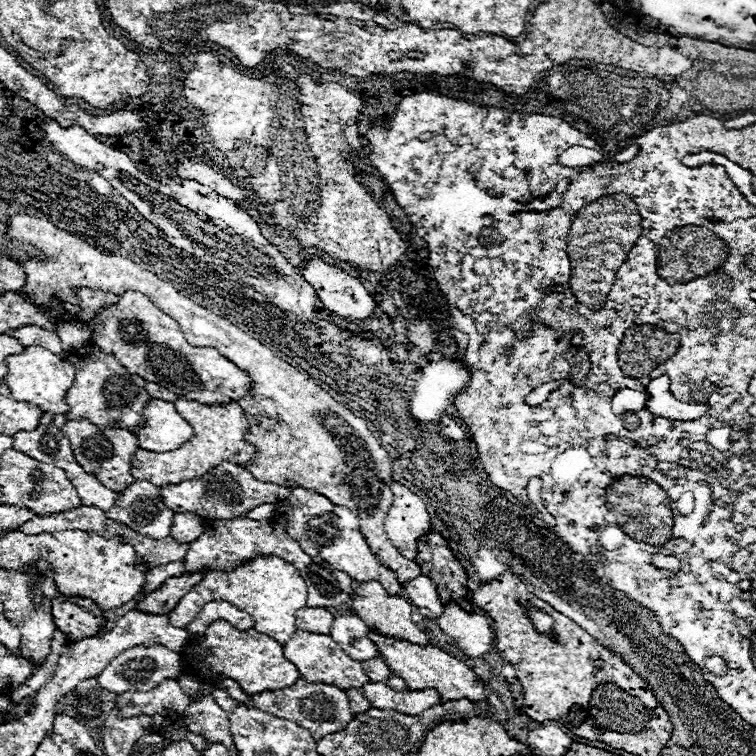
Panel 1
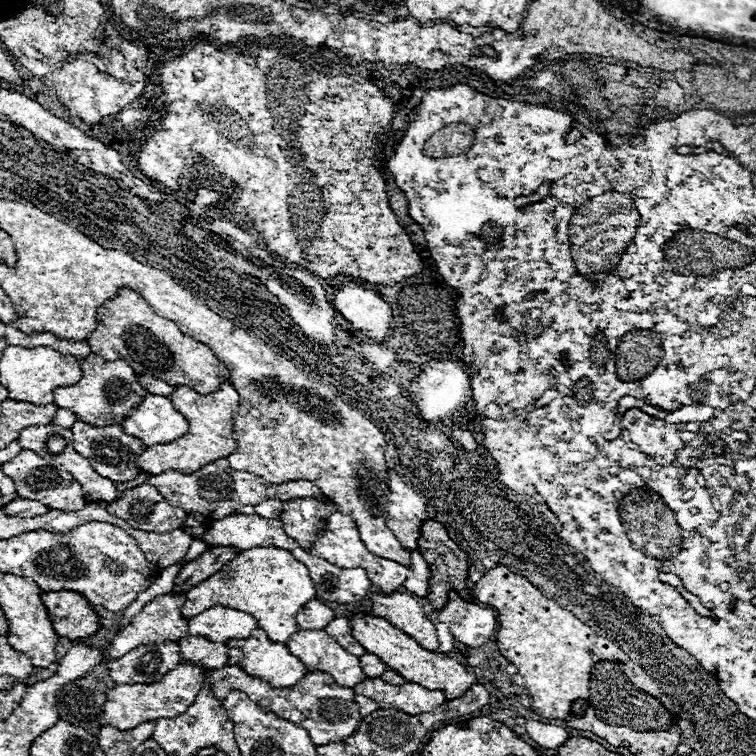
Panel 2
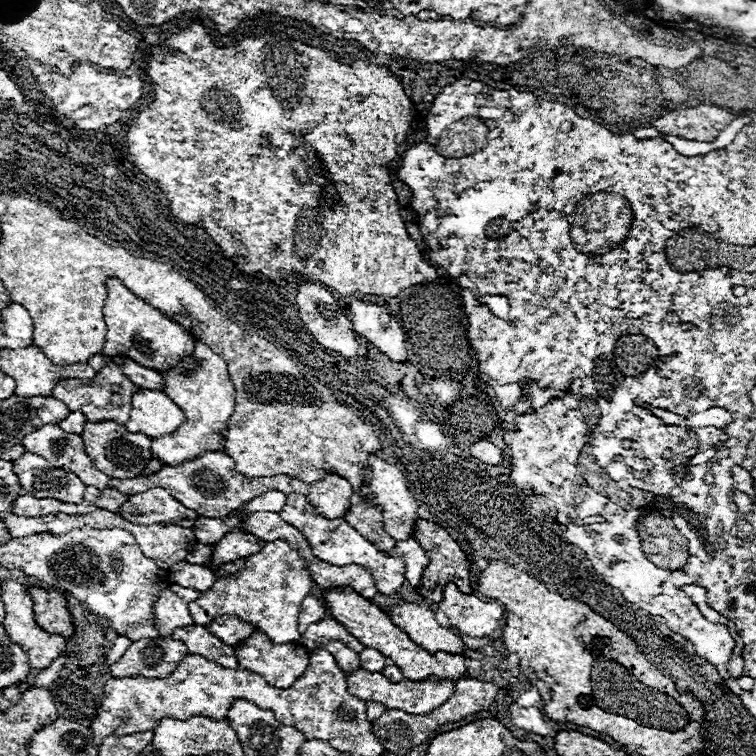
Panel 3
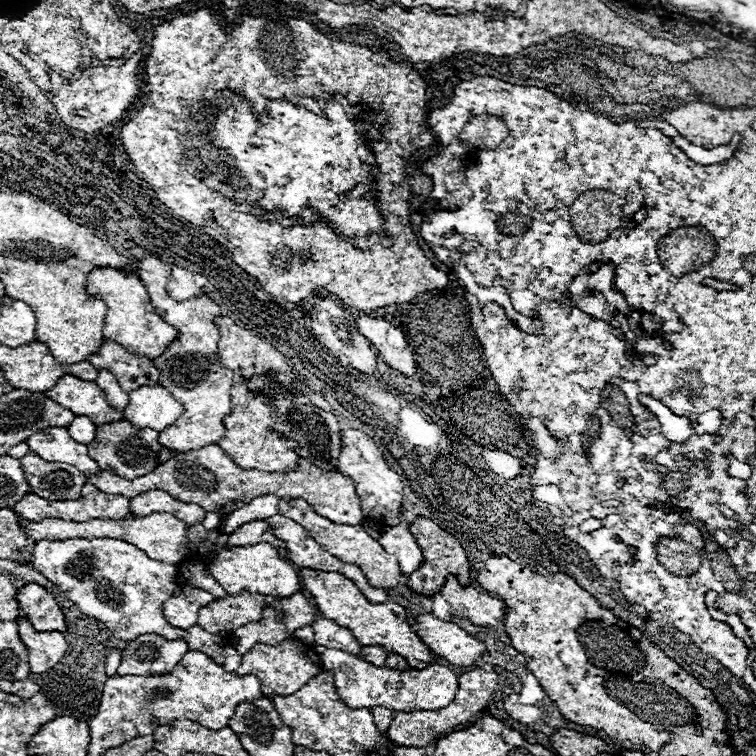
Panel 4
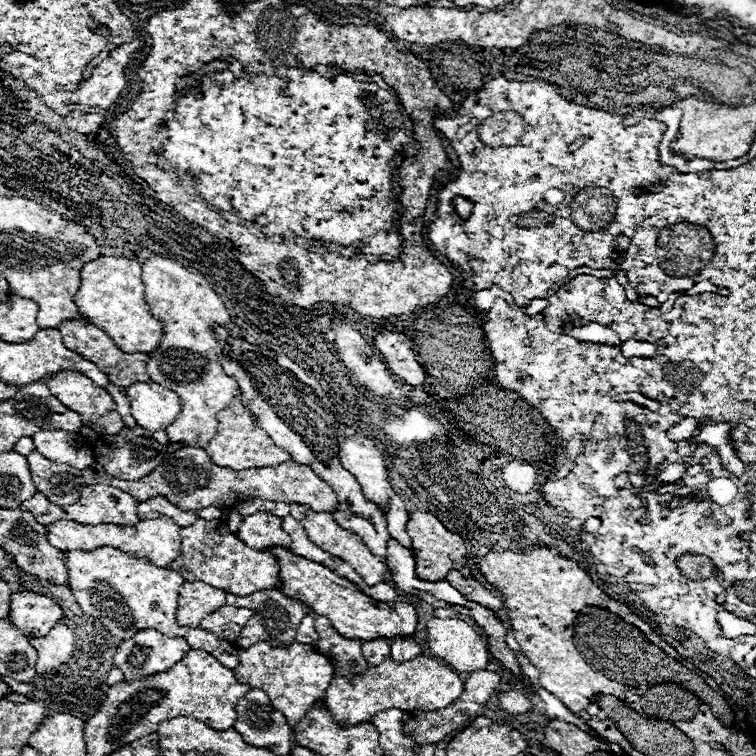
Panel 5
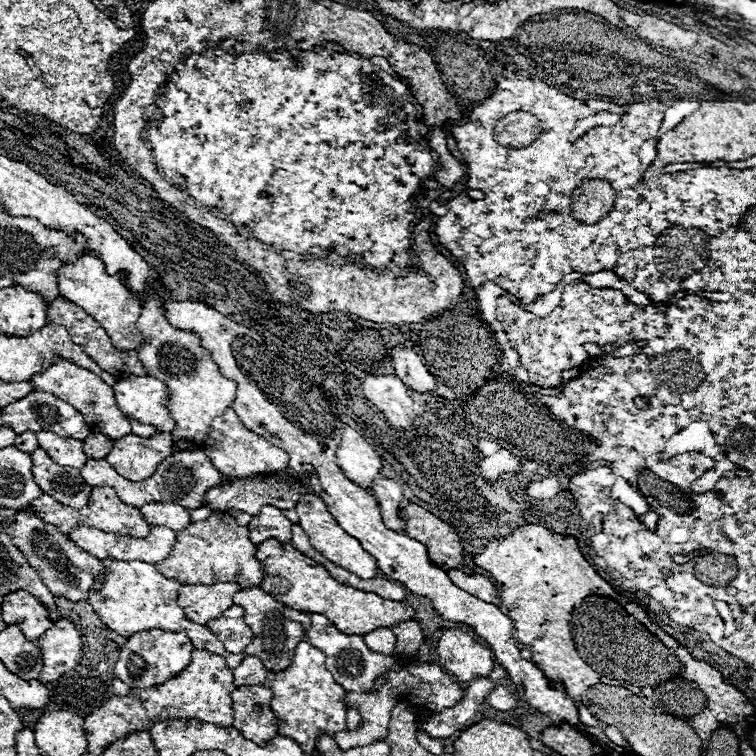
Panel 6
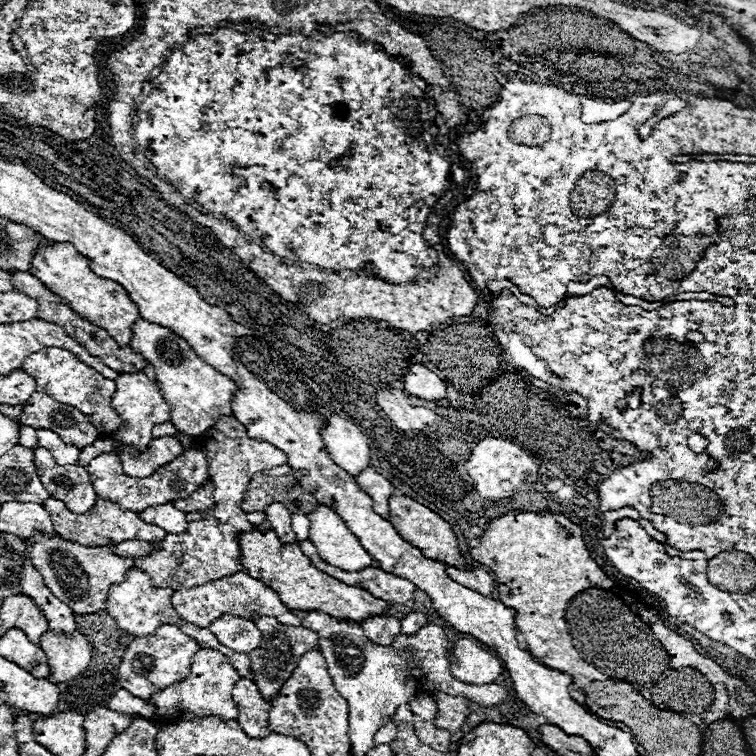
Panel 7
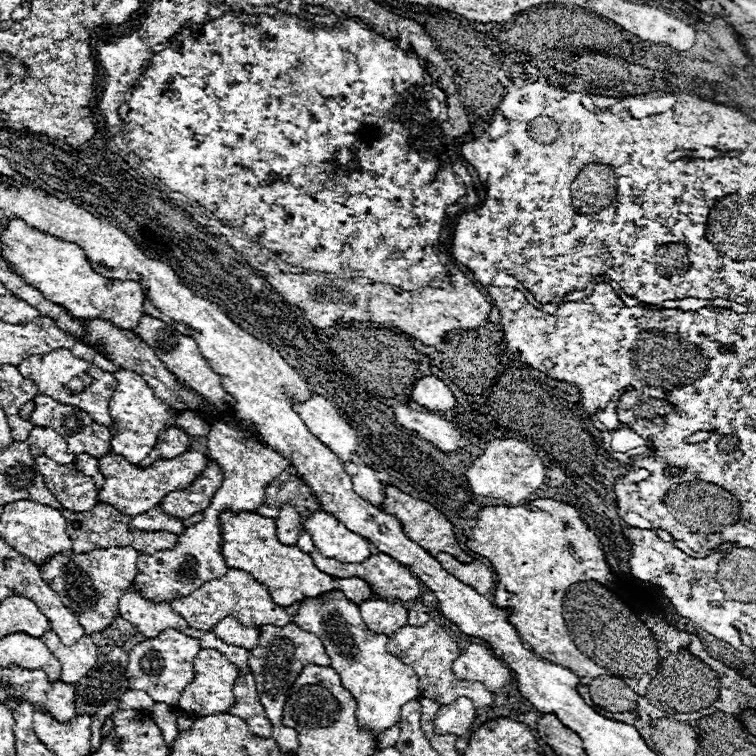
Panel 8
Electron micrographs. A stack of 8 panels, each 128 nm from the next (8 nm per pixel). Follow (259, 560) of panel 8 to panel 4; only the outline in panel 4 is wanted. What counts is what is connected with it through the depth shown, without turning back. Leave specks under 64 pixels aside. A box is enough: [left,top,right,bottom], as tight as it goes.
[298,568,434,670]

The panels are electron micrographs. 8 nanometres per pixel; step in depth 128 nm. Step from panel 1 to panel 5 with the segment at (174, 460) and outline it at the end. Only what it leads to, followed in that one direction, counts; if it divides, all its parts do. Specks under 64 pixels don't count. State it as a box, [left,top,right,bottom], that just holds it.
[142,258,238,448]

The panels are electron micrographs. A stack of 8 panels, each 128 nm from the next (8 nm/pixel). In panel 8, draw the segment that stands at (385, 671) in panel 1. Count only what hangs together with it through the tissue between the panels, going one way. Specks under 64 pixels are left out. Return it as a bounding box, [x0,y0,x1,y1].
[358,598,408,634]

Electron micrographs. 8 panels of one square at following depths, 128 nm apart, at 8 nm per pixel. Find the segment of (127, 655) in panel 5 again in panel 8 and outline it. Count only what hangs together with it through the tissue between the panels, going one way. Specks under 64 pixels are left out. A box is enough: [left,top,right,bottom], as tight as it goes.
[128,630,200,706]

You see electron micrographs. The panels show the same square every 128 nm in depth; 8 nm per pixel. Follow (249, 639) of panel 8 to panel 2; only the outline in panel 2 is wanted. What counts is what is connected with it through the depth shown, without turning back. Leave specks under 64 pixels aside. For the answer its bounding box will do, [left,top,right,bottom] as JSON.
[184,546,316,642]

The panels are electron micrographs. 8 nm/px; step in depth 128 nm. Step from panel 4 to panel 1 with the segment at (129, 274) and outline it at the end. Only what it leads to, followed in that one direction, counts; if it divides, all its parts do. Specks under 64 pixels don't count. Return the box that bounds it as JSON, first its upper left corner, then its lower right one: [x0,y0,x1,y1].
[88,290,250,404]

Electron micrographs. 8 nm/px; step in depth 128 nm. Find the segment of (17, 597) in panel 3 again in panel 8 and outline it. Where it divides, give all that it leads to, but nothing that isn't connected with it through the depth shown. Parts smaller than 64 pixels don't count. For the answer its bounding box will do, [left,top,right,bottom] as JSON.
[42,630,98,684]

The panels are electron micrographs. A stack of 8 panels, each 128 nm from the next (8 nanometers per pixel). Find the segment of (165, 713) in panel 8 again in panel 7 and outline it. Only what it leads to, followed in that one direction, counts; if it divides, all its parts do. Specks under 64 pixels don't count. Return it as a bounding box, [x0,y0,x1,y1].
[108,688,156,718]

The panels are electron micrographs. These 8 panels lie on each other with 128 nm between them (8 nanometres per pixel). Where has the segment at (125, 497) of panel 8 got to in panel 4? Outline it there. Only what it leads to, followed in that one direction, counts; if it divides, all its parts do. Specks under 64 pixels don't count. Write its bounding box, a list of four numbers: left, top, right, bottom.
[88,444,364,524]

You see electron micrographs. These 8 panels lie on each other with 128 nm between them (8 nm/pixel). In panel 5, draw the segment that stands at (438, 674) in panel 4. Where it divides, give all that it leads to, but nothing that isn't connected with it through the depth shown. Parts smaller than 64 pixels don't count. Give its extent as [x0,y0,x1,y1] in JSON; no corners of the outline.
[326,656,462,726]

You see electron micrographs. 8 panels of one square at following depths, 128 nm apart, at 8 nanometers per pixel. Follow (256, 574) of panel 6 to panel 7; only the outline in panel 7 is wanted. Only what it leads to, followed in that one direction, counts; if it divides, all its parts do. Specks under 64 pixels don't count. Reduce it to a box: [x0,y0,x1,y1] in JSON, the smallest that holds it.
[136,416,288,590]

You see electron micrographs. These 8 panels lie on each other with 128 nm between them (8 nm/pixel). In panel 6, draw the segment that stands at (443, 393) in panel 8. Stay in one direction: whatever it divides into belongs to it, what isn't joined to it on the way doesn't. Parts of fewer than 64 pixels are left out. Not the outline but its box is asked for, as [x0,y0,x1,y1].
[392,348,436,392]

